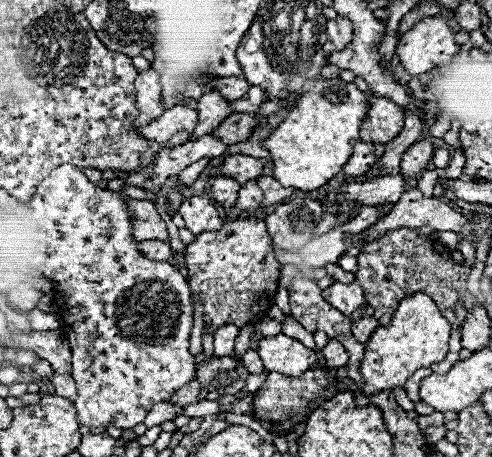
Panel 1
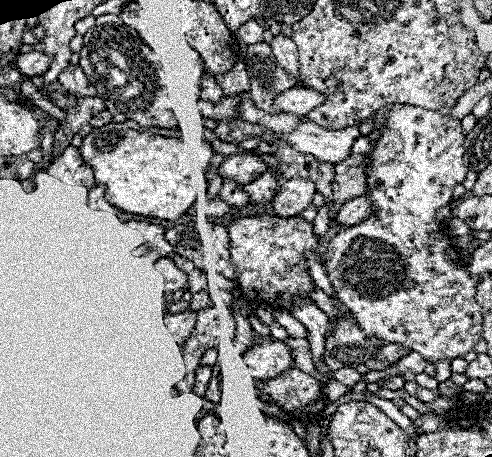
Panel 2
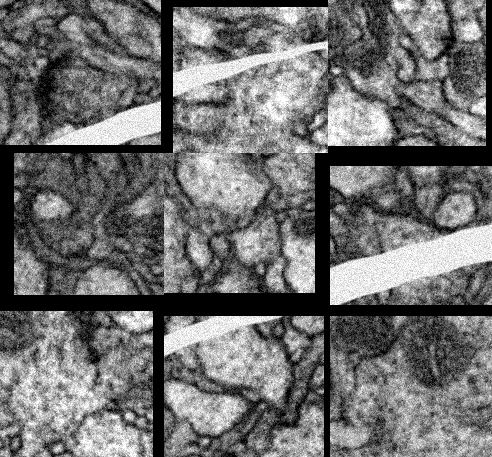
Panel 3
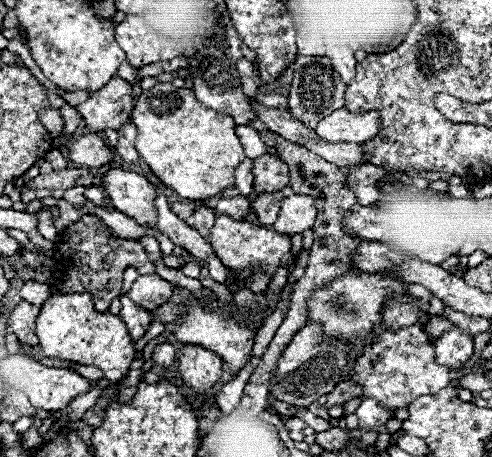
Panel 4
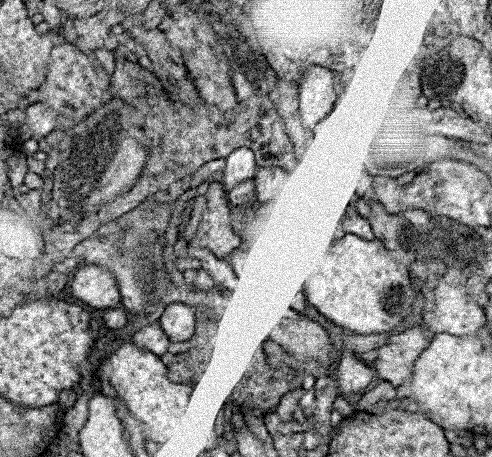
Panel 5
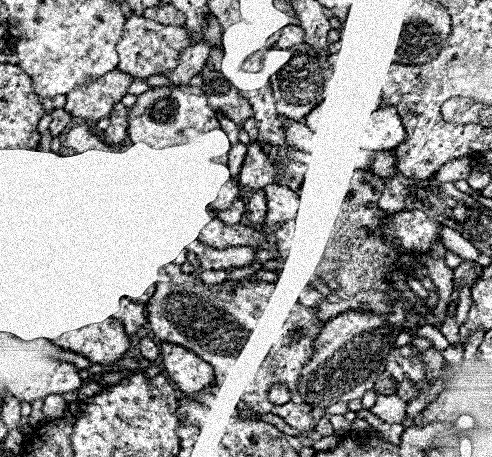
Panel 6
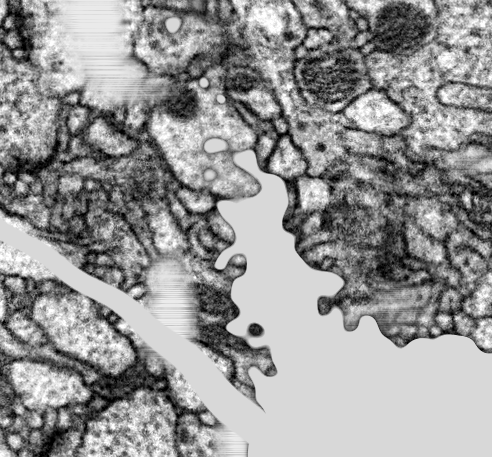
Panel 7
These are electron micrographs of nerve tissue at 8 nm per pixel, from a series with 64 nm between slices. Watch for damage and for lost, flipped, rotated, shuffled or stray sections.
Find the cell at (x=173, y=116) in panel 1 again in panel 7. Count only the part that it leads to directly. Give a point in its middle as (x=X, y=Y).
(x=373, y=113)

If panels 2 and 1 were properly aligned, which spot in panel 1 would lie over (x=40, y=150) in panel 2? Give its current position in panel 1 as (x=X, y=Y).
(x=397, y=81)

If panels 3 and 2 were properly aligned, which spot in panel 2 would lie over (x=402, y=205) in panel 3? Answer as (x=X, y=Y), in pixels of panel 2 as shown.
(x=237, y=211)

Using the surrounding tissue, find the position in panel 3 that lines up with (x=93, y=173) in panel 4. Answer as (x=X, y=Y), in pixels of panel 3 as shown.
(x=86, y=3)

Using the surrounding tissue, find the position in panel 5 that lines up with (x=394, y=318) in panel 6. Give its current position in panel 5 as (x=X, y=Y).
(x=129, y=96)

